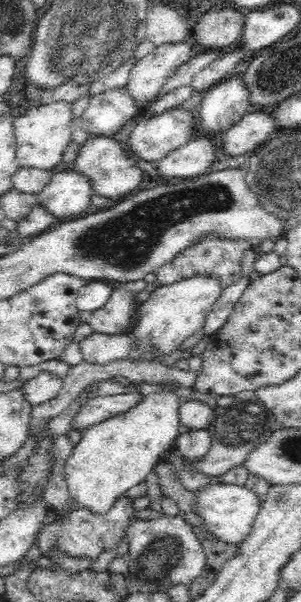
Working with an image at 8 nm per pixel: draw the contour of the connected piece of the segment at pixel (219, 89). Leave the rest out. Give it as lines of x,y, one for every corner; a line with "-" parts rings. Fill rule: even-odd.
235,76
205,91
199,116
202,126
213,132
221,132
239,122
249,110
251,107
248,90
241,76

